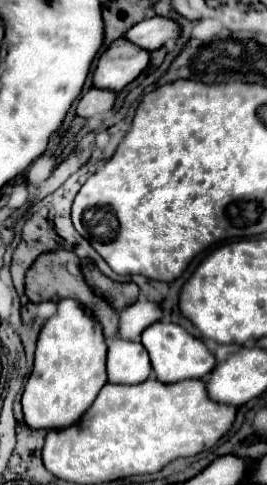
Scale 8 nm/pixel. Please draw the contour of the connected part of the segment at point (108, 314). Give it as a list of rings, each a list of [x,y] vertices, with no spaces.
[[[53,250],[47,254],[41,254],[33,268],[27,270],[27,278],[25,278],[25,294],[29,296],[31,302],[59,302],[63,298],[73,298],[77,302],[81,302],[85,308],[89,308],[95,318],[101,322],[103,332],[107,338],[113,338],[119,330],[119,312],[115,308],[111,308],[103,298],[95,296],[95,292],[87,286],[87,282],[83,280],[81,268],[79,268],[79,258],[75,256],[75,252],[69,250]]]

